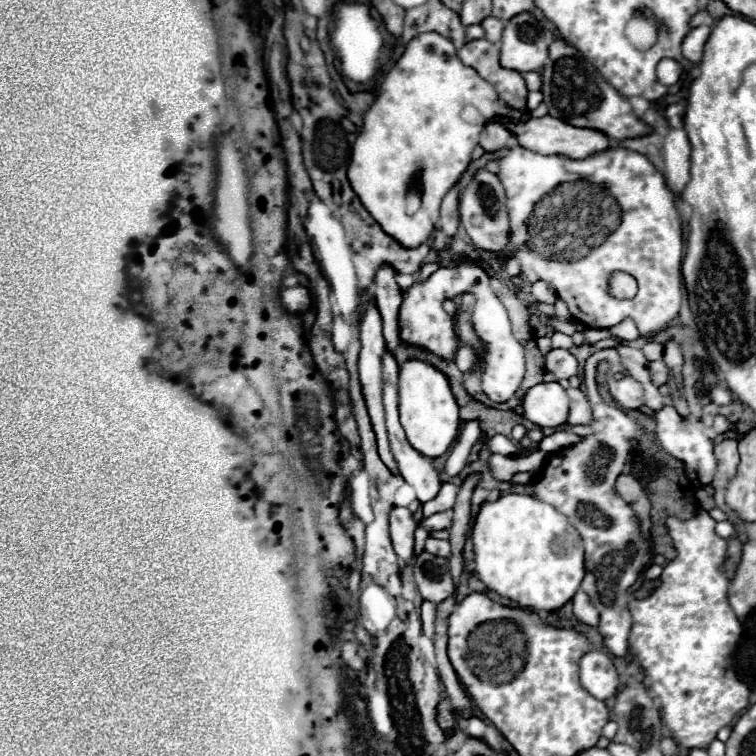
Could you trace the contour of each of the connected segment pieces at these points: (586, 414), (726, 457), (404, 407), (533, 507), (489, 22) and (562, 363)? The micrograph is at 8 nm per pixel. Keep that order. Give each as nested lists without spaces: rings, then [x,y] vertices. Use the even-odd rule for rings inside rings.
[[[567,388],[567,396],[571,400],[569,406],[569,424],[589,424],[591,422],[591,408],[587,396],[579,388]]]
[[[729,438],[723,440],[715,446],[715,458],[717,458],[717,474],[713,478],[713,488],[715,488],[715,504],[725,510],[725,514],[729,518],[735,518],[735,514],[729,510],[729,506],[725,504],[725,488],[729,478],[735,476],[735,466],[739,466],[739,450],[737,450],[737,440]]]
[[[405,360],[399,368],[399,414],[409,444],[427,458],[443,456],[459,432],[459,406],[449,378],[425,360]]]
[[[505,494],[495,502],[485,502],[475,518],[471,540],[479,580],[519,608],[561,610],[583,582],[581,536],[551,504],[529,494]]]
[[[489,16],[489,18],[485,18],[481,22],[481,26],[485,28],[485,38],[489,42],[499,42],[501,40],[501,34],[503,34],[503,28],[505,28],[505,22],[503,20]]]
[[[551,350],[545,356],[545,370],[557,378],[571,378],[579,374],[579,362],[569,350]]]

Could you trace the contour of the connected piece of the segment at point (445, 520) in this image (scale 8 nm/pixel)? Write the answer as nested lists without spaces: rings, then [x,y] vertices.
[[[447,510],[447,512],[439,512],[439,514],[433,514],[429,518],[423,520],[423,528],[427,532],[435,532],[435,530],[443,530],[443,528],[449,528],[451,526],[451,516],[453,512]]]

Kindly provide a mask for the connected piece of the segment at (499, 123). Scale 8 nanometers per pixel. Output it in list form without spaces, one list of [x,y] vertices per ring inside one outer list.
[[[491,120],[485,124],[479,144],[483,146],[485,152],[493,152],[493,150],[501,150],[507,146],[511,138],[511,130],[505,126],[503,120]]]

